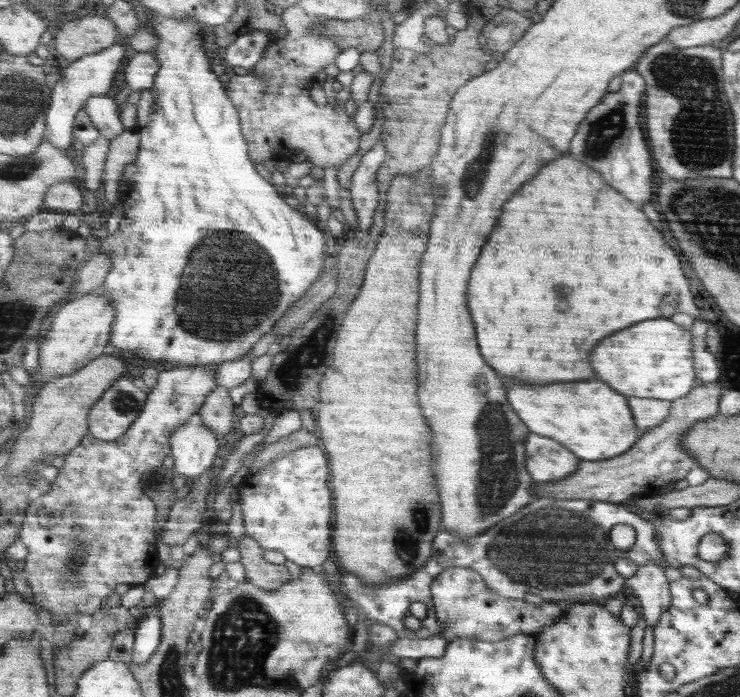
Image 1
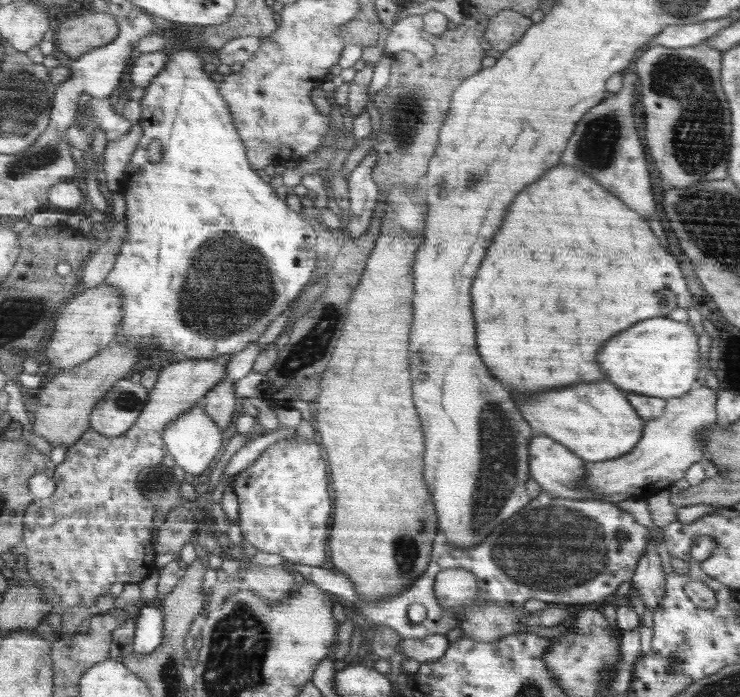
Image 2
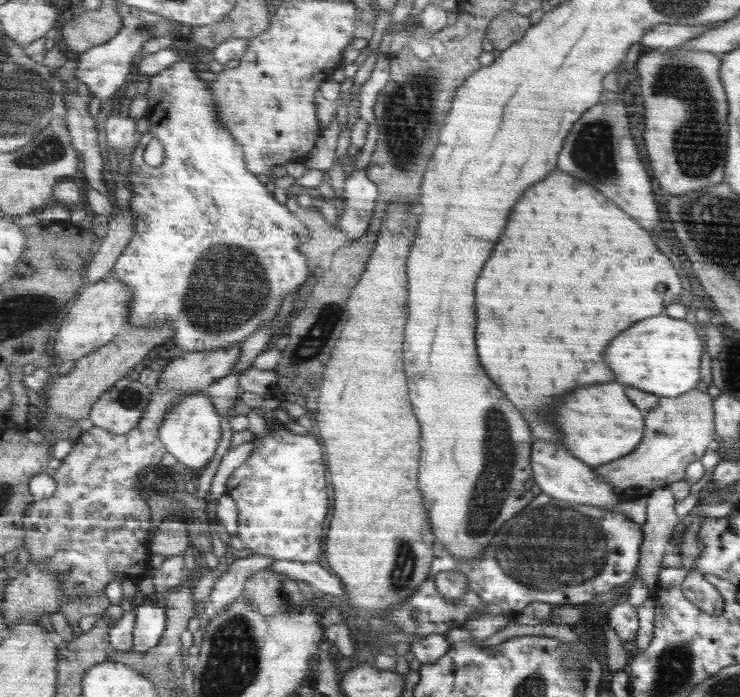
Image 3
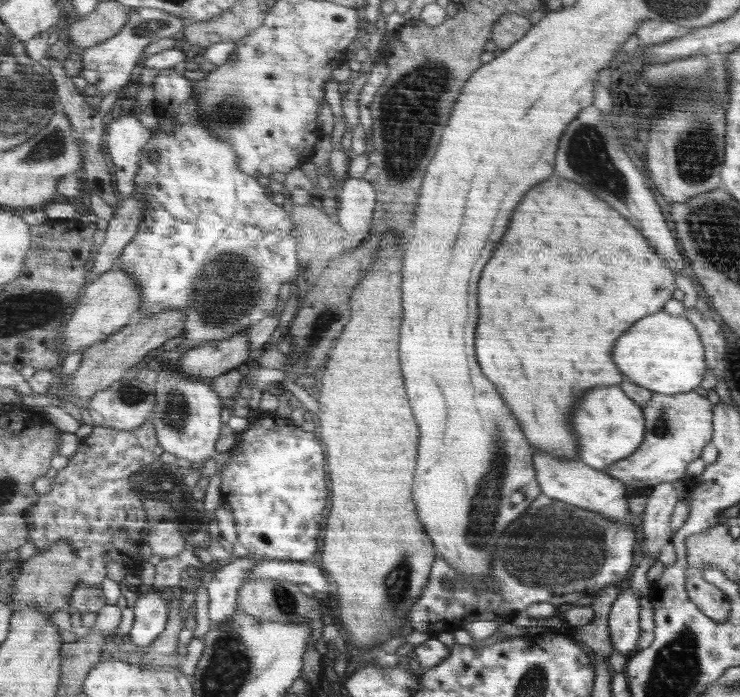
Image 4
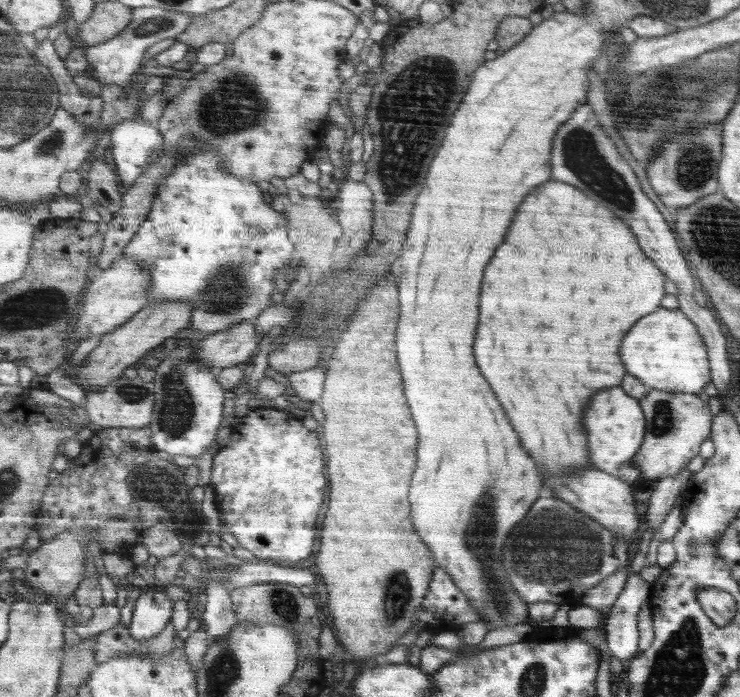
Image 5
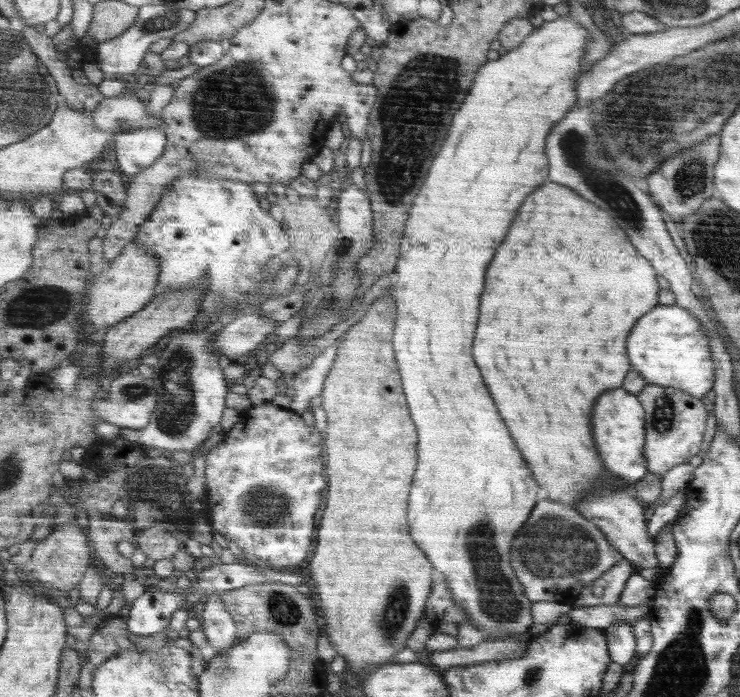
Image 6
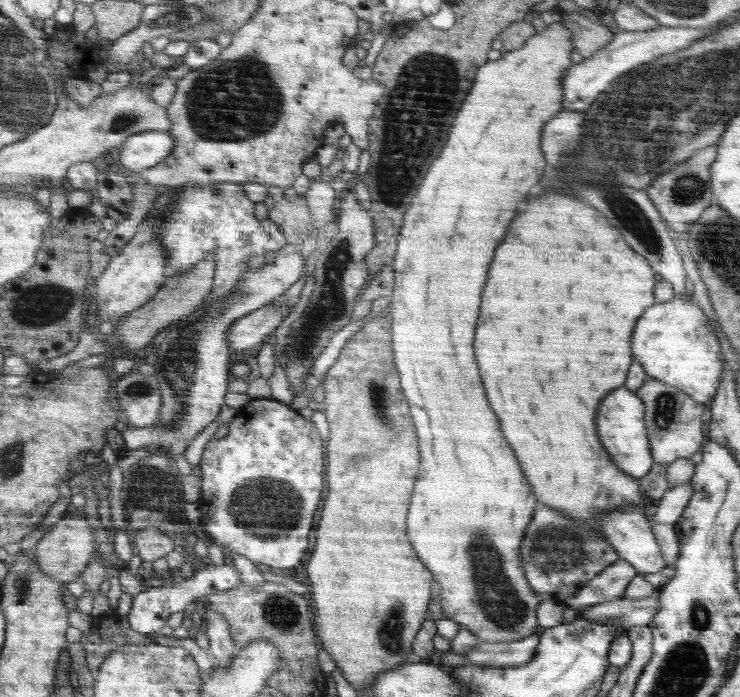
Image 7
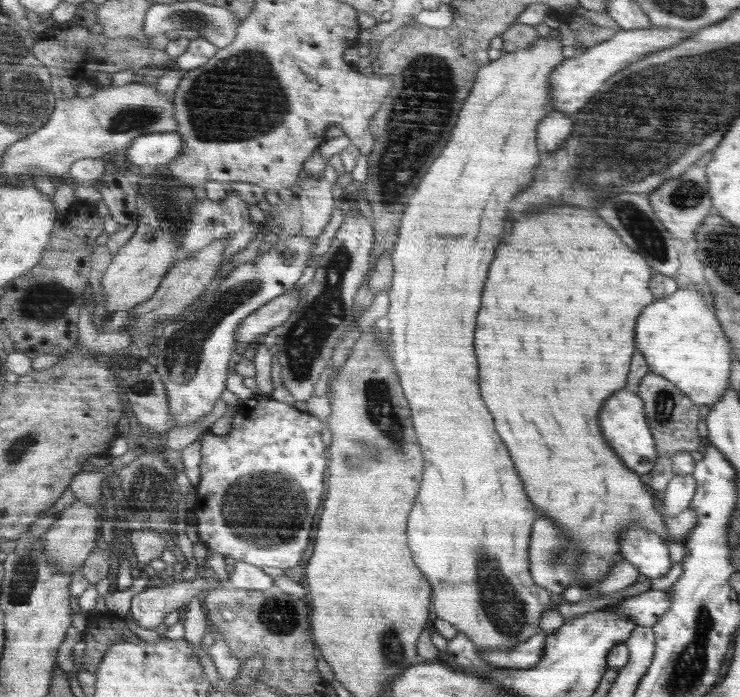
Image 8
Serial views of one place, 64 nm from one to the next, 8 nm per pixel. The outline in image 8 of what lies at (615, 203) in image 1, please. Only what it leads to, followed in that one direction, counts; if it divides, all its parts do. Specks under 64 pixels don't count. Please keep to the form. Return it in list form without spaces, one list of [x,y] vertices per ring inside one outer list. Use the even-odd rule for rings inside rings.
[[[574,206],[542,208],[532,214],[526,214],[526,218],[522,216],[522,220],[516,220],[512,224],[512,232],[502,242],[502,248],[498,248],[498,260],[494,260],[494,268],[490,268],[490,284],[486,284],[486,296],[482,296],[482,316],[478,316],[478,364],[482,364],[482,396],[486,396],[486,404],[490,404],[490,412],[494,412],[494,420],[498,420],[498,432],[502,432],[502,440],[510,444],[510,452],[514,452],[514,460],[518,460],[518,472],[522,472],[522,480],[526,480],[526,488],[530,488],[530,496],[534,496],[534,504],[538,504],[544,514],[554,518],[556,524],[562,524],[562,528],[566,528],[566,532],[570,532],[570,536],[578,540],[578,548],[580,546],[586,548],[581,550],[583,556],[579,558],[579,566],[573,570],[579,580],[578,586],[586,593],[592,592],[597,581],[604,578],[610,568],[622,560],[619,534],[628,525],[640,525],[642,528],[650,529],[652,533],[657,533],[669,548],[669,557],[673,564],[678,564],[686,556],[683,545],[668,536],[663,516],[660,516],[660,511],[656,512],[654,508],[654,496],[648,492],[648,486],[640,482],[640,474],[625,467],[608,441],[604,442],[598,426],[598,412],[604,400],[612,396],[616,390],[626,386],[630,360],[634,350],[637,349],[634,348],[636,318],[641,316],[640,312],[656,299],[650,289],[653,278],[646,261],[645,257],[632,252],[620,240],[620,236],[598,218],[594,210],[582,210]]]

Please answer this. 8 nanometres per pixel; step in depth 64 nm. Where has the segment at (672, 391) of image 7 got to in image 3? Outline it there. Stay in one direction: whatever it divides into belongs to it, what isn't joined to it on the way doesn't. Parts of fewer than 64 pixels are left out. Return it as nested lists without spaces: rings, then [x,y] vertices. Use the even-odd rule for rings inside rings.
[[[705,387],[685,392],[676,397],[659,397],[659,406],[646,415],[645,438],[640,446],[621,459],[593,467],[602,482],[609,482],[617,496],[625,498],[648,497],[658,487],[683,480],[686,467],[700,461],[708,442],[714,436],[715,412],[712,398]]]

